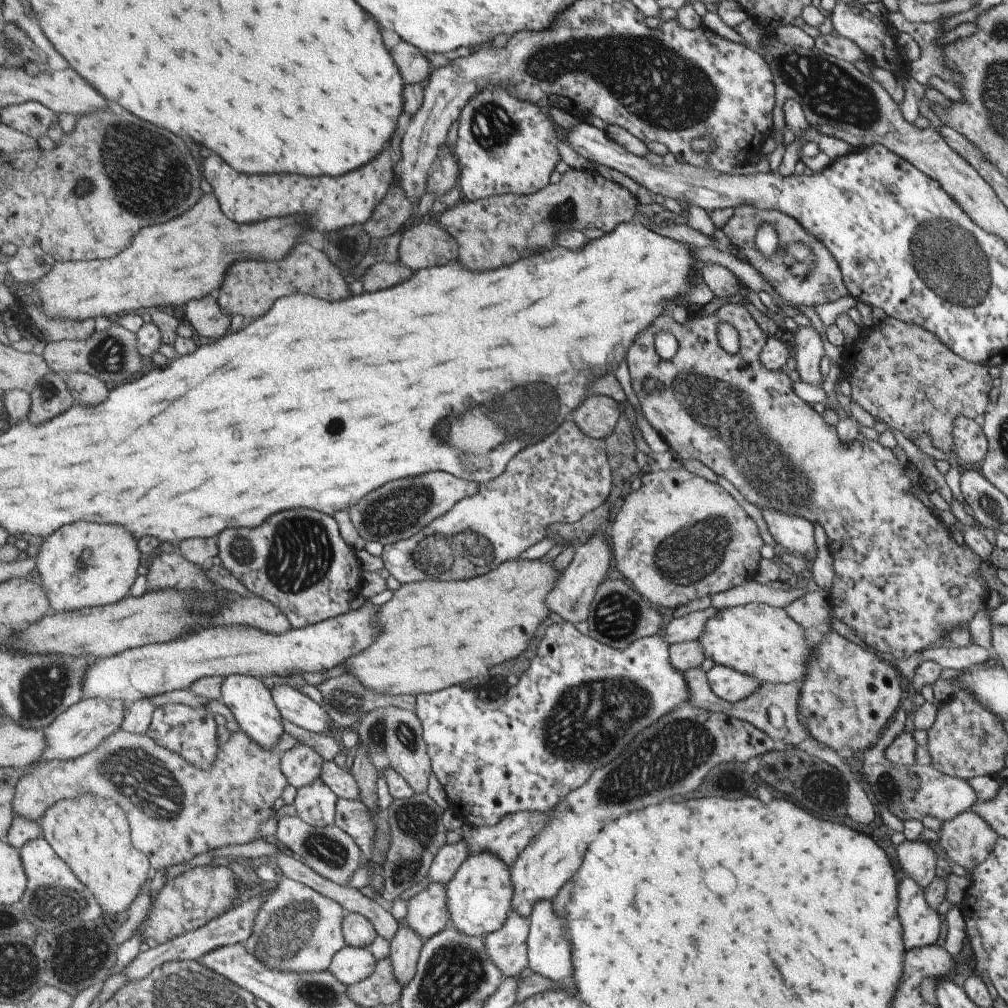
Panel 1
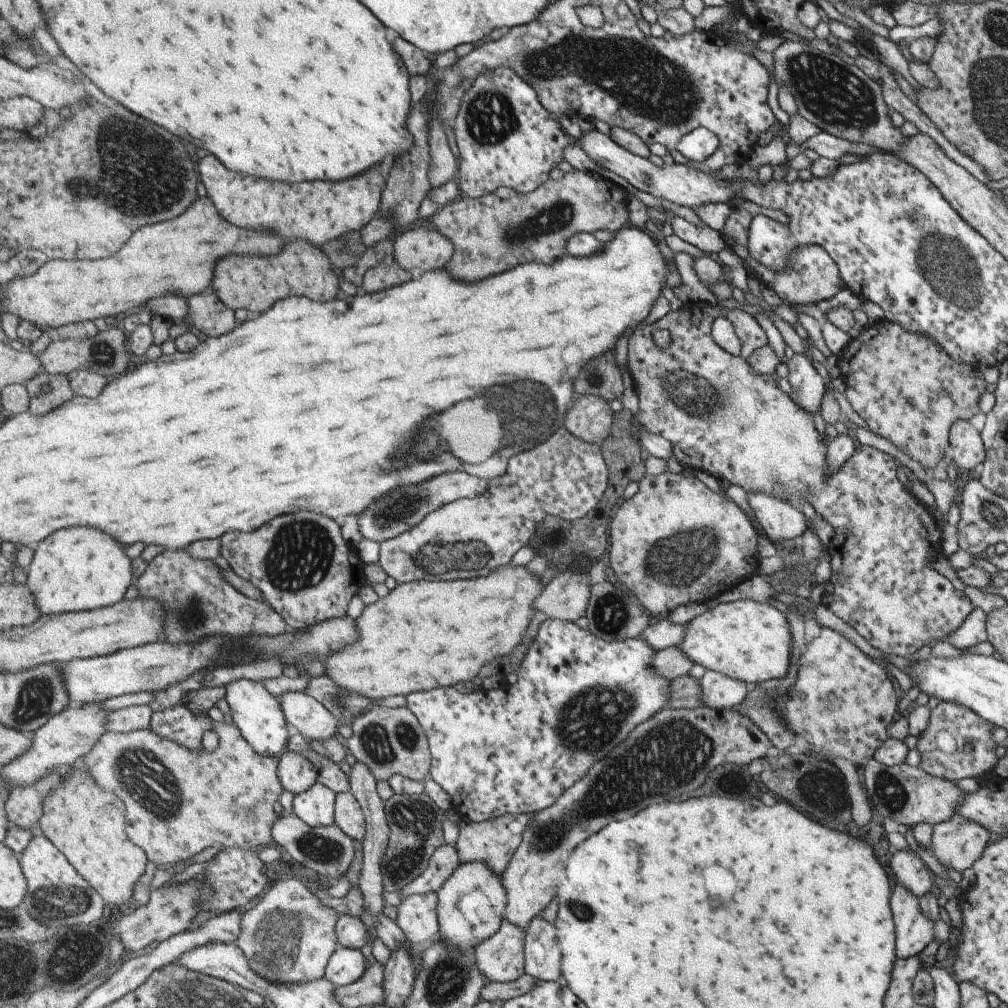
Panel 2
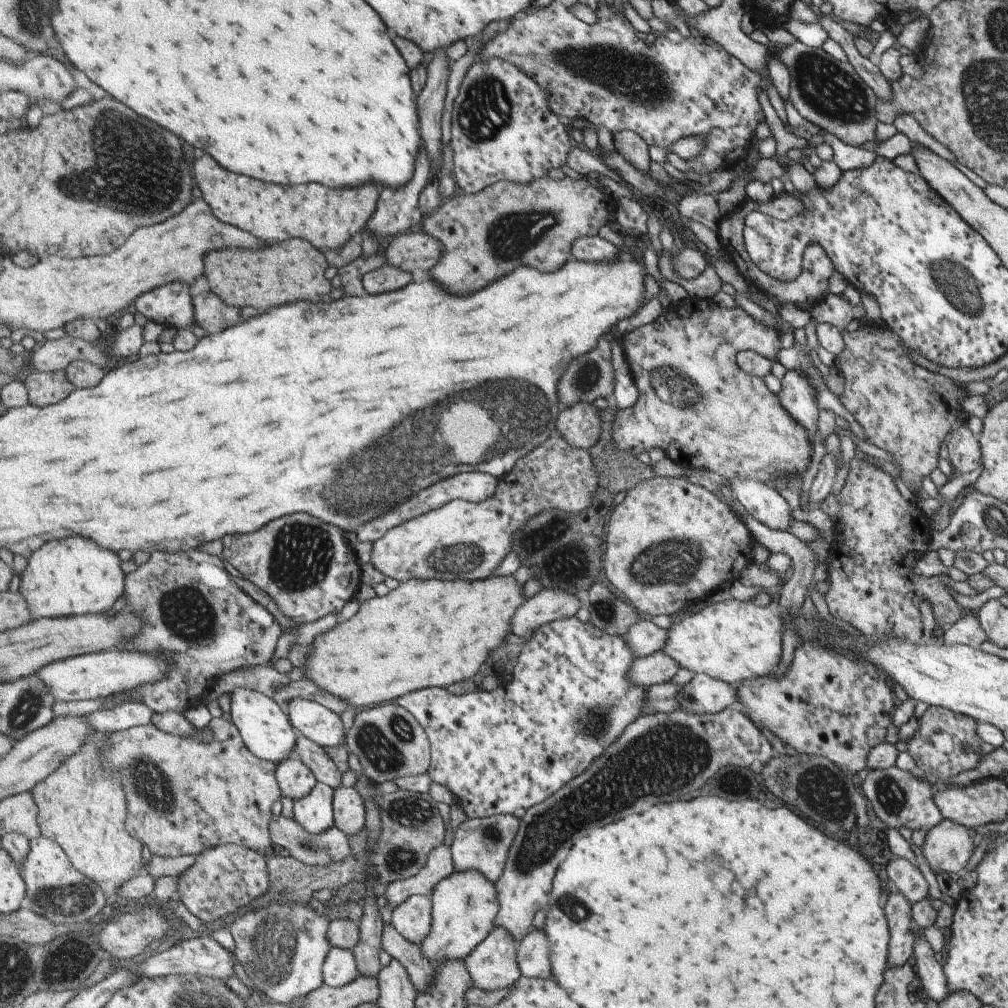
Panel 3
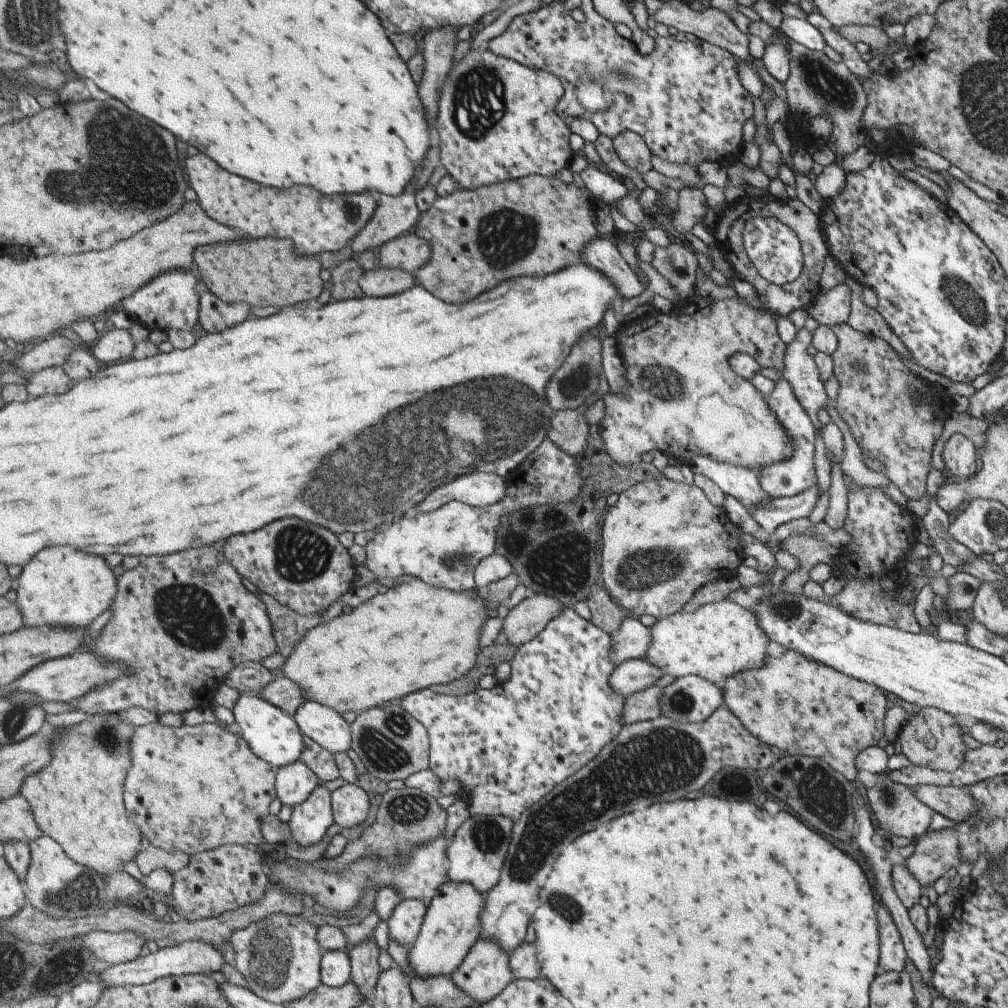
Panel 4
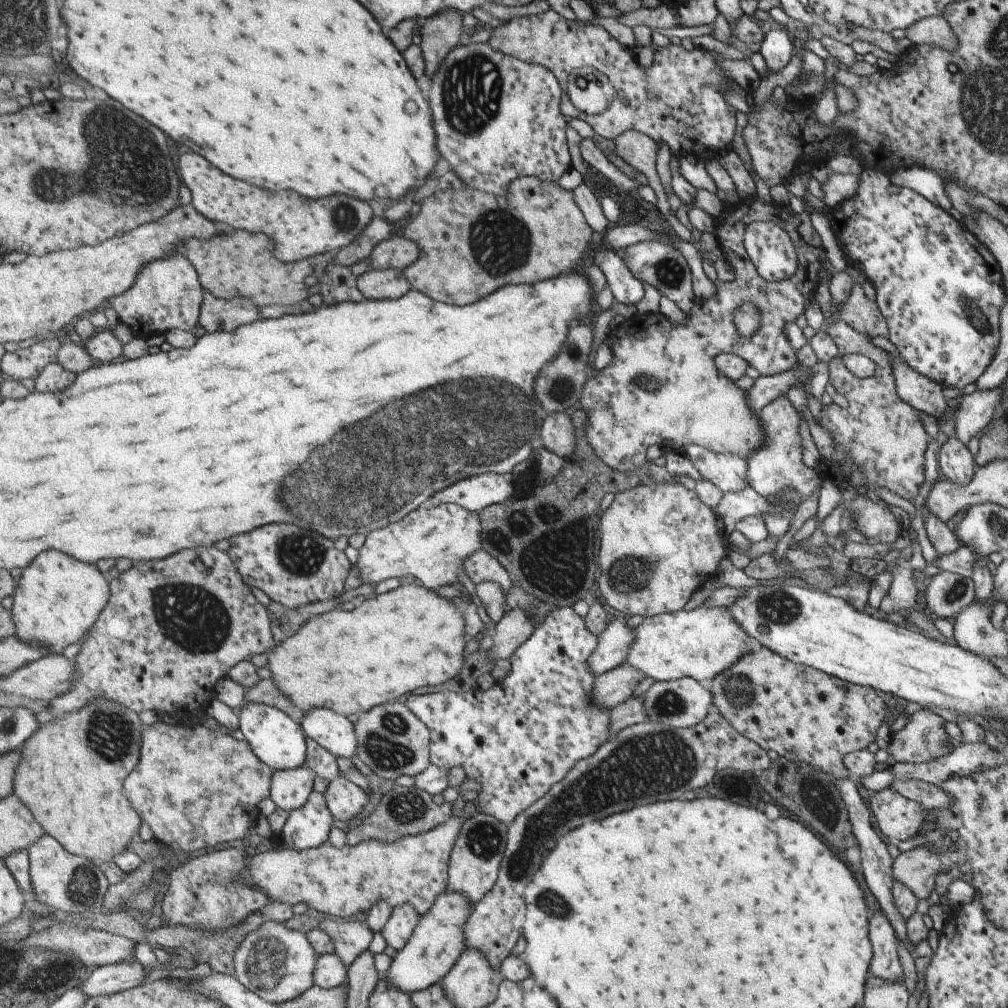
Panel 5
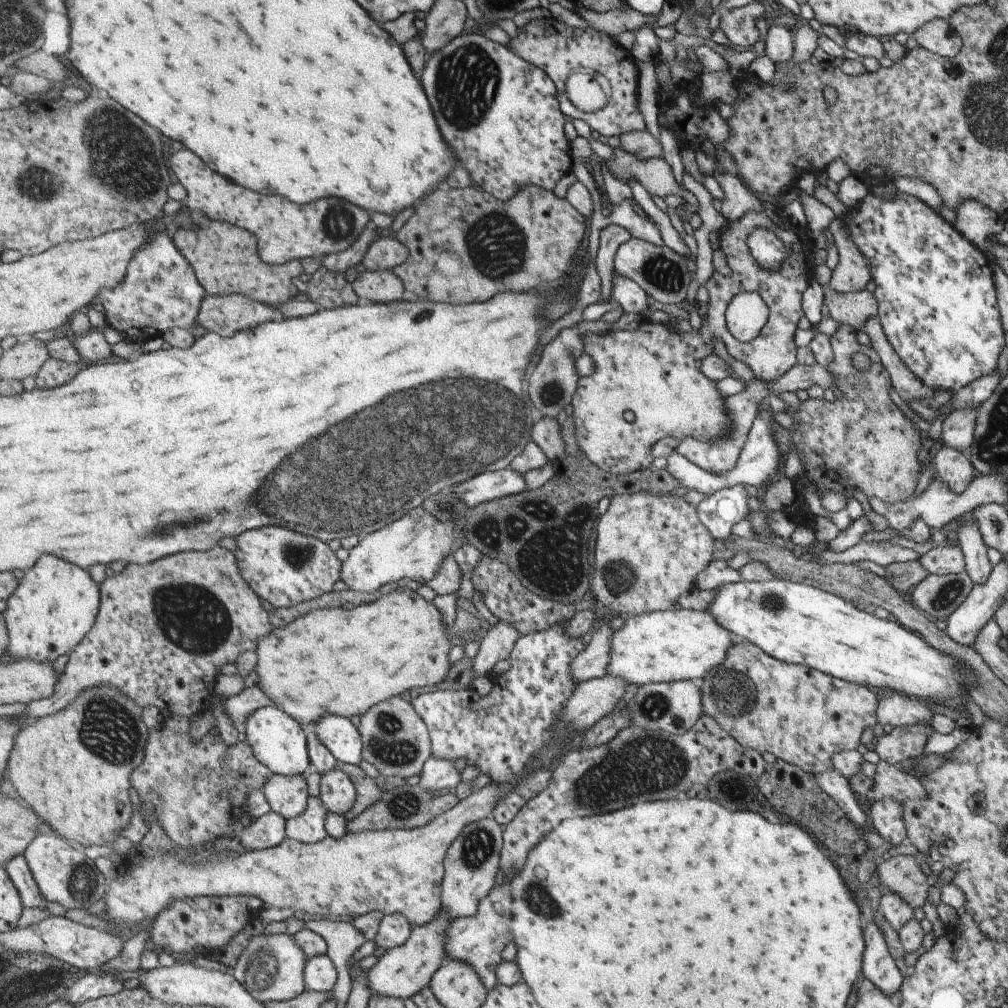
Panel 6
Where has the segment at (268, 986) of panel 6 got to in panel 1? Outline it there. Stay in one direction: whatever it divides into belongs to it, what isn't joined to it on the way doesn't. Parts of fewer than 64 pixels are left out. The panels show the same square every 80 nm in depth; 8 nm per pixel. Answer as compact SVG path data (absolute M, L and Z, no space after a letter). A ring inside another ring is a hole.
M281 876L271 889L267 902L261 906L253 934L245 942L245 948L273 970L299 974L325 972L331 967L335 954L347 945L343 936L343 920L346 915L339 902L319 894L301 882Z

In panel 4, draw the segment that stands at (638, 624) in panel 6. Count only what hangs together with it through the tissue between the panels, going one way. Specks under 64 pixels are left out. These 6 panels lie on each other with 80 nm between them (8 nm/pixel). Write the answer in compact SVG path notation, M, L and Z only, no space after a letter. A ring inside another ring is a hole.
M728 599L700 604L691 613L663 617L650 631L652 639L643 659L659 667L663 674L676 678L695 675L718 685L738 672L763 665L769 642L756 616Z

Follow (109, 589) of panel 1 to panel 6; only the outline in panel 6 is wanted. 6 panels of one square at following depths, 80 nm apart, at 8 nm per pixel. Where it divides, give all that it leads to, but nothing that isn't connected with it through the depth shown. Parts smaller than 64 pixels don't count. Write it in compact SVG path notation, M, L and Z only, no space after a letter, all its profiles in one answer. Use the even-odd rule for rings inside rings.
M53 554L45 556L45 560L39 560L33 568L24 573L15 594L7 600L4 615L10 630L8 652L11 660L33 659L47 663L57 660L67 652L73 652L95 626L96 618L100 614L101 601L100 584L91 578L87 569Z

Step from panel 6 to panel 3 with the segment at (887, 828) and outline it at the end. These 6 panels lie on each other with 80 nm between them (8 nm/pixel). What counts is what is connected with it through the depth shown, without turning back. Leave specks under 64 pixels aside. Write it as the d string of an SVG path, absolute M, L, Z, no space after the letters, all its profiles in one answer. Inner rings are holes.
M896 767L868 770L864 780L857 782L861 794L870 803L877 818L892 829L909 828L909 830L923 829L928 831L933 825L940 823L943 818L934 803L934 794L938 789L929 781L918 779L910 771Z

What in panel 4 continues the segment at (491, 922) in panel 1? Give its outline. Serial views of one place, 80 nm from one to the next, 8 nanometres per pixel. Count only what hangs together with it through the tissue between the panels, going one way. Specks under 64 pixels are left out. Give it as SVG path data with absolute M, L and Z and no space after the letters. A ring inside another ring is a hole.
M449 880L436 892L428 906L428 914L417 942L410 948L410 963L421 976L452 974L464 962L472 948L481 940L482 916L486 909L488 896L474 884L458 883Z

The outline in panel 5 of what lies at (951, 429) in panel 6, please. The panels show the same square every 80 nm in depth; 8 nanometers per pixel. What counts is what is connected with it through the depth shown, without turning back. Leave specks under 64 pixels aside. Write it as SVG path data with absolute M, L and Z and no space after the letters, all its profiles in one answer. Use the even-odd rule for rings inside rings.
M1002 388L981 389L963 395L958 409L954 412L955 435L963 444L990 421L995 407L999 404Z

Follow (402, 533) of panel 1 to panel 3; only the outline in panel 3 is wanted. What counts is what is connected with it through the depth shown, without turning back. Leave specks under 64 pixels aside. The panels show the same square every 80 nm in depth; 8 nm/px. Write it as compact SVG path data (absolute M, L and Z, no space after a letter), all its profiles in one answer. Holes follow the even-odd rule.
M464 472L453 475L452 477L444 478L422 491L415 493L409 500L404 503L397 502L392 509L387 512L375 517L373 520L366 522L356 533L356 538L359 541L374 543L381 537L384 537L389 531L394 528L400 527L403 523L409 522L411 519L423 516L428 512L440 509L444 507L448 502L455 499L465 499L471 502L481 502L487 500L490 496L496 493L499 484L499 479L493 475L480 472Z

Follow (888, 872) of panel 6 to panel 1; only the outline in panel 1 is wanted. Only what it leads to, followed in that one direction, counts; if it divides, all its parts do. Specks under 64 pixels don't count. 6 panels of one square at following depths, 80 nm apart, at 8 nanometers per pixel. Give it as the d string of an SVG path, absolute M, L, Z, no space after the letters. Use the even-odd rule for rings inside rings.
M969 810L957 814L952 820L941 821L939 831L935 833L940 844L940 856L969 872L989 856L998 836Z

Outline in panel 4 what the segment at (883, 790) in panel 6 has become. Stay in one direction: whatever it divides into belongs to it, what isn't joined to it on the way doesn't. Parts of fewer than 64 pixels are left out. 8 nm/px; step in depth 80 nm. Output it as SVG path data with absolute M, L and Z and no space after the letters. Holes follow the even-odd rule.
M921 785L913 787L914 795L923 803L926 804L933 812L941 814L953 822L964 822L970 815L976 814L976 804L974 798L962 787L942 786L936 787L933 785Z

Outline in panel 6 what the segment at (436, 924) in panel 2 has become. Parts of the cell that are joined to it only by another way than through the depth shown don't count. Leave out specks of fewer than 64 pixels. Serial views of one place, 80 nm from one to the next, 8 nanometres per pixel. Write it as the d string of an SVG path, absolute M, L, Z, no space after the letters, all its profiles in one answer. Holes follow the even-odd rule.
M391 913L383 917L379 934L375 938L377 946L385 951L403 946L408 942L413 931L412 921L403 913Z

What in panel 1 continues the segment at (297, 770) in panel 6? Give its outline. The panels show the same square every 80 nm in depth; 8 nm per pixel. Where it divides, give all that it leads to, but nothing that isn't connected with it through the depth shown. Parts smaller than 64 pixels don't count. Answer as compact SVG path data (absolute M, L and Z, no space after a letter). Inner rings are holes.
M230 675L225 677L222 686L221 701L231 710L234 719L253 742L261 744L265 750L276 750L281 736L285 731L285 720L281 710L277 708L277 702L273 698L272 690L268 682L253 676Z

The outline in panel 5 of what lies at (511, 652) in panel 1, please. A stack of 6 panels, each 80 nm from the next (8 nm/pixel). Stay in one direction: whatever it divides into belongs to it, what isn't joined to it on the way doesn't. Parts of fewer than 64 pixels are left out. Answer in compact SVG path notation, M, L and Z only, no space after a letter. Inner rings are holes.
M417 582L401 584L391 591L375 595L374 598L365 599L357 603L352 611L347 611L341 608L332 610L331 612L322 614L321 616L313 617L307 621L290 639L284 643L277 645L276 648L267 654L267 665L271 670L271 678L275 679L280 686L280 689L295 703L295 706L300 708L304 715L312 708L330 708L335 712L345 716L351 714L367 712L379 705L384 705L393 701L405 699L409 694L419 691L419 688L425 686L439 686L449 682L451 678L455 678L459 674L459 670L465 664L465 648L470 637L465 632L465 616L463 616L462 605L455 605L449 598L439 596L437 591L418 584Z

